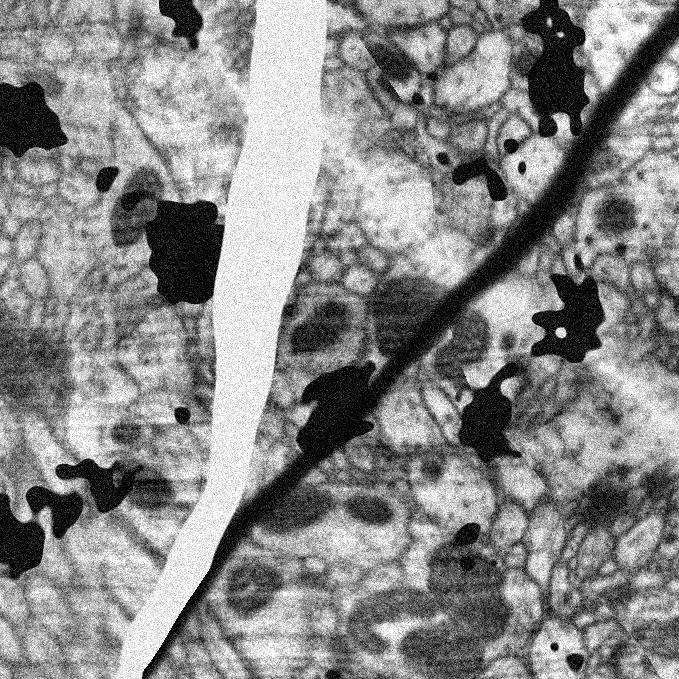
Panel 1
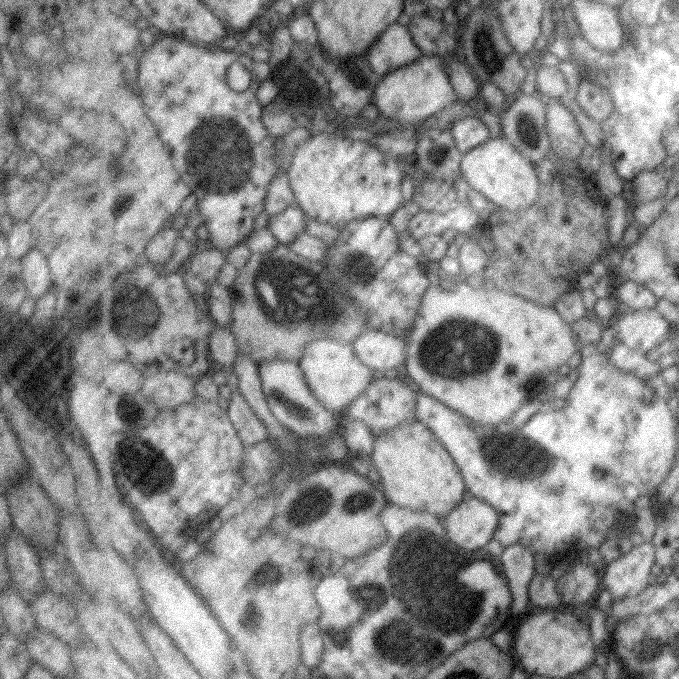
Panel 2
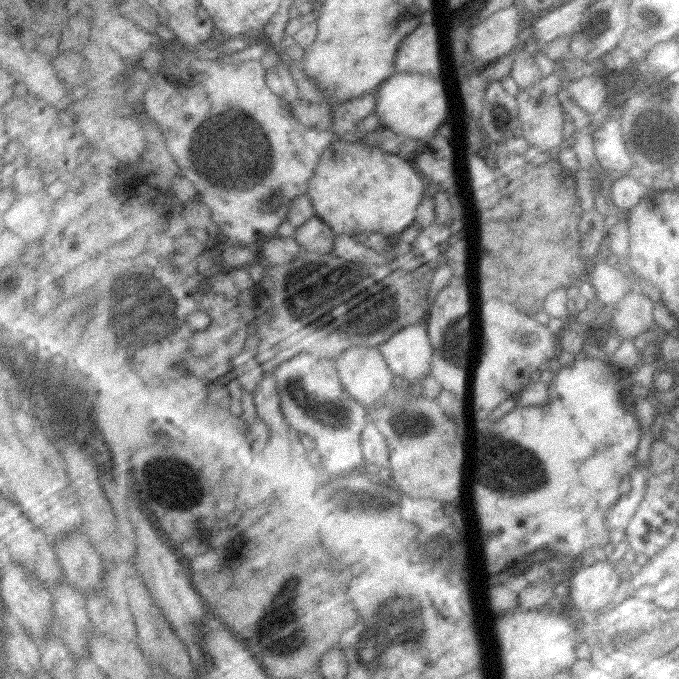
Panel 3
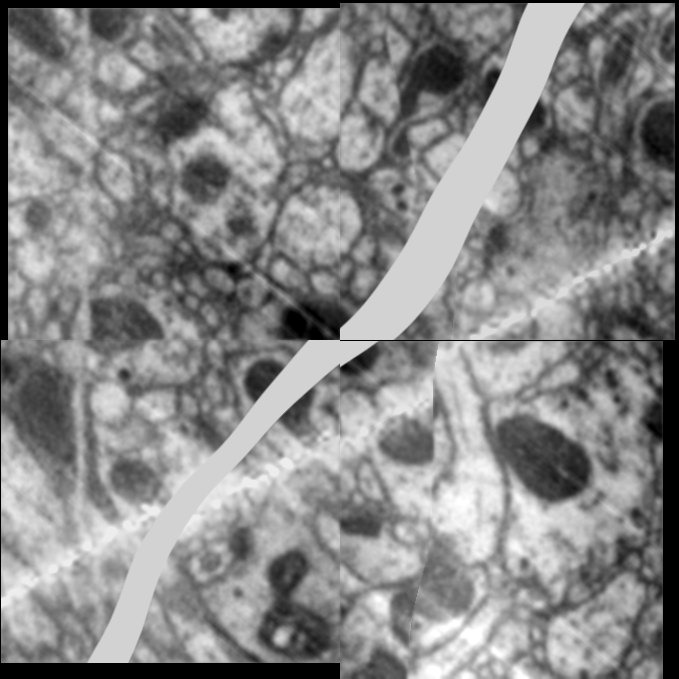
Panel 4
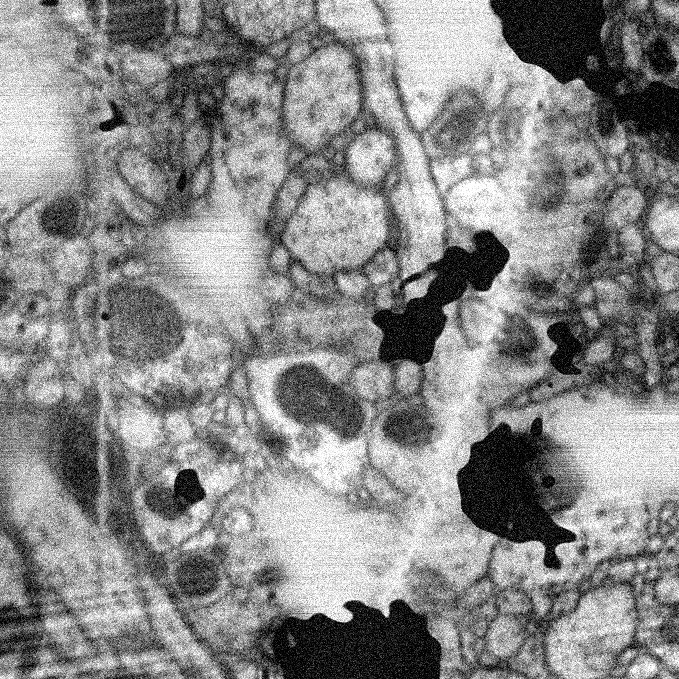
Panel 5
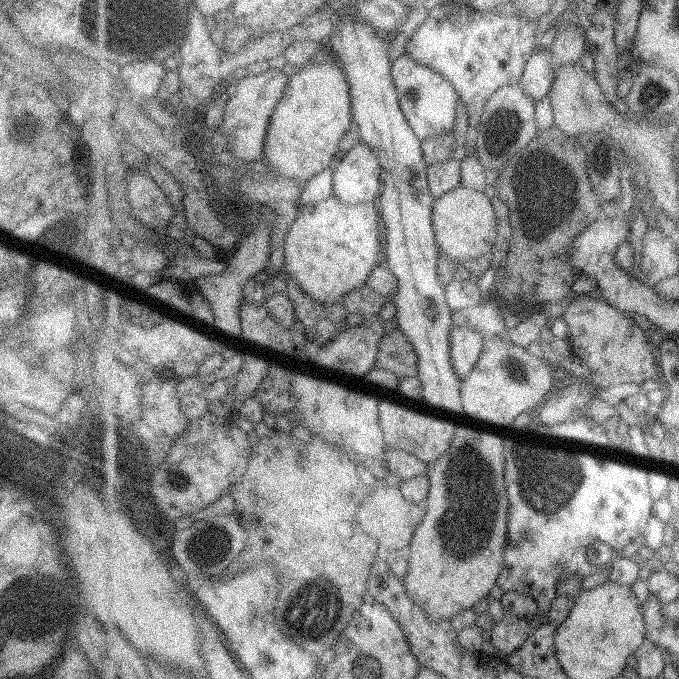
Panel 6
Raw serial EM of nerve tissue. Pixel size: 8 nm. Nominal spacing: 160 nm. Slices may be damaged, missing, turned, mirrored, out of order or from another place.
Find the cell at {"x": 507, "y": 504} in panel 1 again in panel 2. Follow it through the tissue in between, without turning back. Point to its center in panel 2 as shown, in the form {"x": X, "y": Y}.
{"x": 474, "y": 526}

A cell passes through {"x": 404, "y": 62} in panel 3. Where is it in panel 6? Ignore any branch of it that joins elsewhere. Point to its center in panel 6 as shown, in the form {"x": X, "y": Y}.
{"x": 431, "y": 104}

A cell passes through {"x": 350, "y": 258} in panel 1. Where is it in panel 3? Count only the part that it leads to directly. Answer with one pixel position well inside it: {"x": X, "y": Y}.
{"x": 318, "y": 235}

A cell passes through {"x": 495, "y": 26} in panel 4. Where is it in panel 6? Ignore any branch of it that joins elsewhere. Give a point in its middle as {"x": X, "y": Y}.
{"x": 480, "y": 51}

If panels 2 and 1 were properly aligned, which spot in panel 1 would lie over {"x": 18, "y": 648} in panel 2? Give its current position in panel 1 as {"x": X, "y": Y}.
{"x": 0, "y": 667}

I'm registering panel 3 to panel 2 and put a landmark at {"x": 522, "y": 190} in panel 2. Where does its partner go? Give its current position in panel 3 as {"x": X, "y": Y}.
{"x": 491, "y": 188}

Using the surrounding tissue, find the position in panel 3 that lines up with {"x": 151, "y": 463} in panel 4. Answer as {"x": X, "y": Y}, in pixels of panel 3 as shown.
{"x": 193, "y": 465}

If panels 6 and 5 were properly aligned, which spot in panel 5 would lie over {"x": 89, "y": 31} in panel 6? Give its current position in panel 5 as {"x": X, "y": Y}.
{"x": 90, "y": 29}

